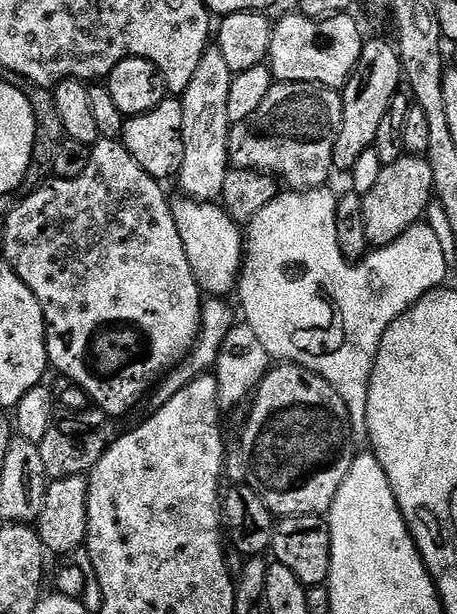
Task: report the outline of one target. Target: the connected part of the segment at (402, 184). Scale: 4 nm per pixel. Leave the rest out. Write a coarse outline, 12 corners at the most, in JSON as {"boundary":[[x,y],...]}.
{"boundary":[[427,157],[383,165],[363,195],[372,246],[417,225],[435,190]]}

